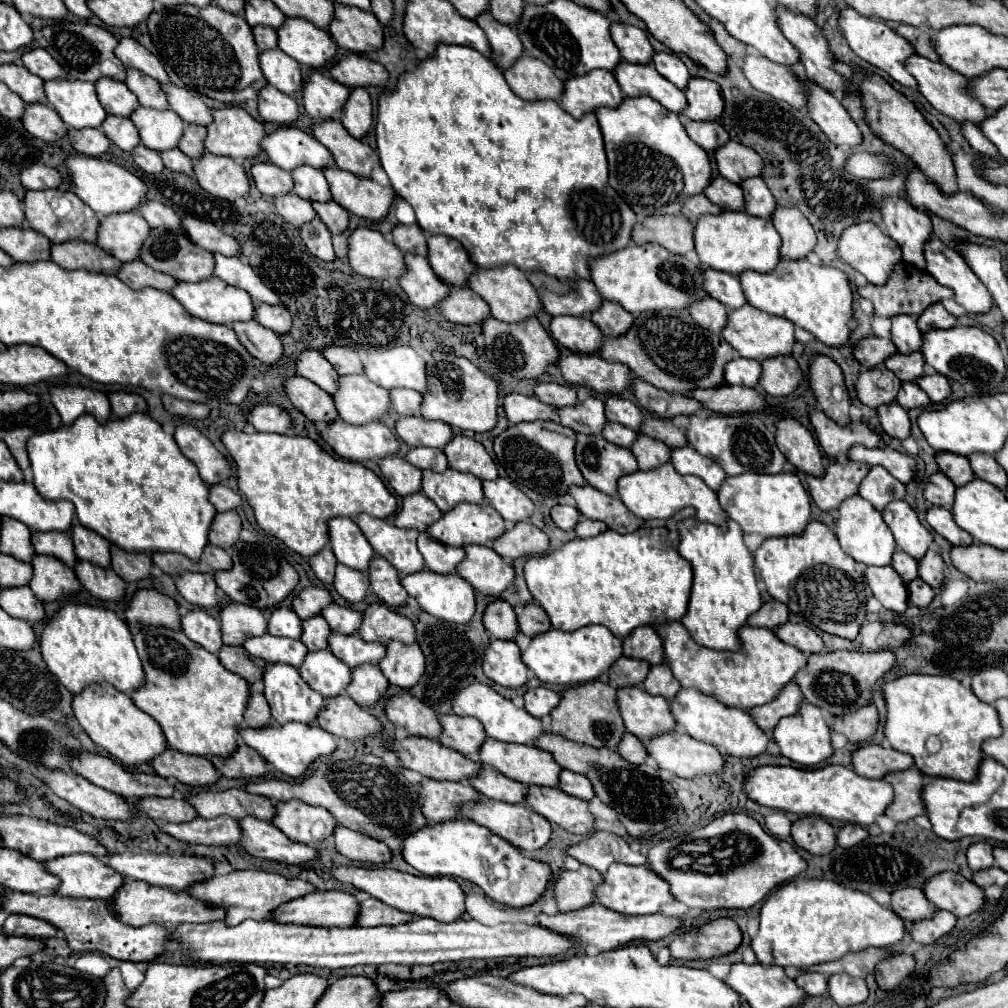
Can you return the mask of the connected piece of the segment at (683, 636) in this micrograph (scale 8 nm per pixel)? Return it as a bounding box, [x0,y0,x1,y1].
[654,621,806,711]

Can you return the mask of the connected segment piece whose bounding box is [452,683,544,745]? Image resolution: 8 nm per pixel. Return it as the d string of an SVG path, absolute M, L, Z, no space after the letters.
M472 683L464 689L460 689L452 699L452 713L476 717L484 725L484 733L488 737L498 739L498 741L508 741L508 743L532 745L534 739L538 739L540 733L544 731L540 719L528 715L522 707L516 707L510 699L504 699L500 693L496 693L492 687L488 687L484 683Z

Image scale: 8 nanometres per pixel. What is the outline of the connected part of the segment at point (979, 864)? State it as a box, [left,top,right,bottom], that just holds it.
[966,841,994,871]

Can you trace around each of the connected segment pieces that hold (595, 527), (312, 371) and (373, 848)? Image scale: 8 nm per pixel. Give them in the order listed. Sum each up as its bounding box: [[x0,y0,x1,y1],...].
[[574,519,608,537],[296,349,338,395],[334,825,390,865]]

